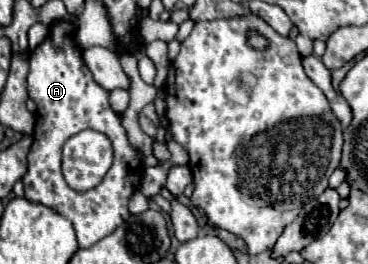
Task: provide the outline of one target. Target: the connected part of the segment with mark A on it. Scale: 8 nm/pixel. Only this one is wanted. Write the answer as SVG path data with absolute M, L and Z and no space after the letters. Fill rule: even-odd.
M57 20L49 26L47 38L31 52L31 70L27 80L29 98L37 104L37 122L33 132L33 144L27 154L29 170L23 176L25 198L59 210L59 214L73 222L79 248L89 248L129 218L127 204L131 194L141 186L143 160L139 152L131 146L127 132L121 124L121 116L109 104L109 90L99 86L85 66L81 48L77 44L77 26L73 22ZM88 128L109 136L109 140L113 142L115 160L99 186L87 192L77 192L67 186L61 174L61 148L67 138Z

